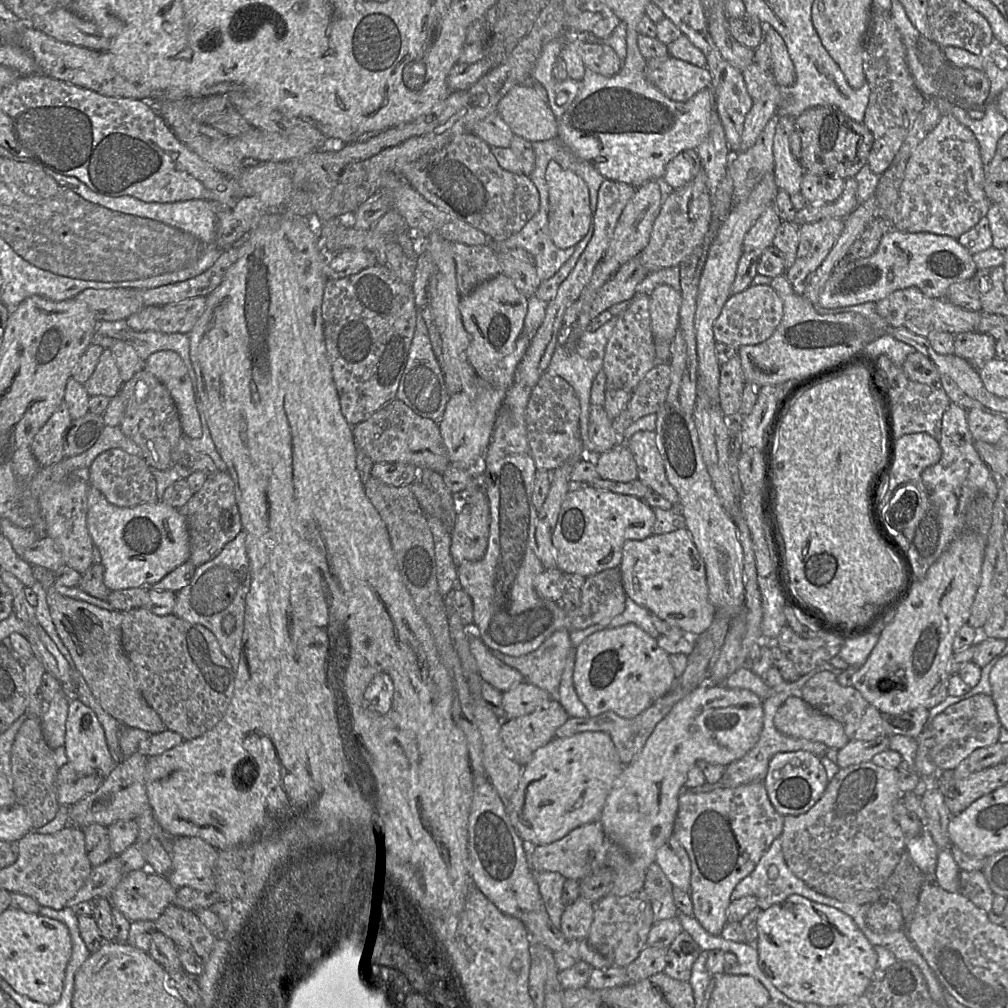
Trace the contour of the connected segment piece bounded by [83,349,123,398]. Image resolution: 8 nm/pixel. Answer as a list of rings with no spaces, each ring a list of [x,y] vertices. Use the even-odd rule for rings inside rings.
[[[104,349],[93,374],[83,385],[90,396],[113,398],[119,393],[123,381],[111,350]]]

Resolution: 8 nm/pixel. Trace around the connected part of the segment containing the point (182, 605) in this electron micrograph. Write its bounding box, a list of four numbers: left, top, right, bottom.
[173,531,251,672]

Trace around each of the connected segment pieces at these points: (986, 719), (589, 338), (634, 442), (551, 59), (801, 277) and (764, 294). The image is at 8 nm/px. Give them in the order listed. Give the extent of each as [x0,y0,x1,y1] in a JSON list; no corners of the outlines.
[[929,694,1001,770],[546,316,617,457],[625,431,680,511],[531,35,580,122],[784,218,844,294],[713,285,783,348]]

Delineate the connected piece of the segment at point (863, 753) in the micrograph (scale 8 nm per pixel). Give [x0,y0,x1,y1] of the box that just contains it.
[835,736,890,769]

